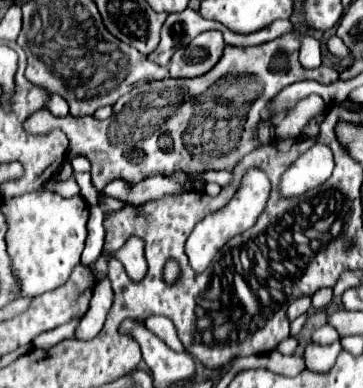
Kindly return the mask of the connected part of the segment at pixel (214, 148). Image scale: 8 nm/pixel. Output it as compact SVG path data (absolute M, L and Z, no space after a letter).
M286 41L278 45L258 45L250 49L238 49L238 47L226 47L222 59L214 69L202 75L202 93L194 95L192 85L188 81L160 81L150 83L140 89L134 89L132 93L120 97L114 105L112 117L106 121L96 121L92 117L54 117L46 109L38 109L28 117L24 127L28 133L50 133L52 129L60 129L70 139L70 157L74 155L86 155L92 163L92 173L102 175L104 183L114 179L126 179L130 183L138 183L144 177L148 177L152 171L158 173L172 173L176 169L182 169L186 173L194 171L206 171L206 169L232 169L246 153L254 151L258 143L252 139L256 123L262 119L262 109L266 111L266 105L272 97L276 97L284 87L314 79L322 85L330 85L338 81L338 71L332 67L318 67L314 71L304 69L298 61L298 41Z

